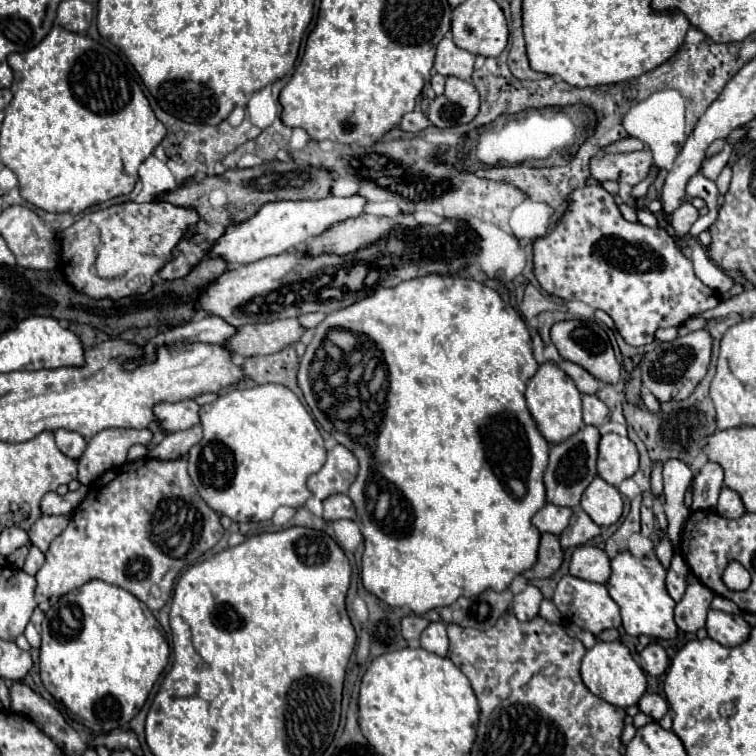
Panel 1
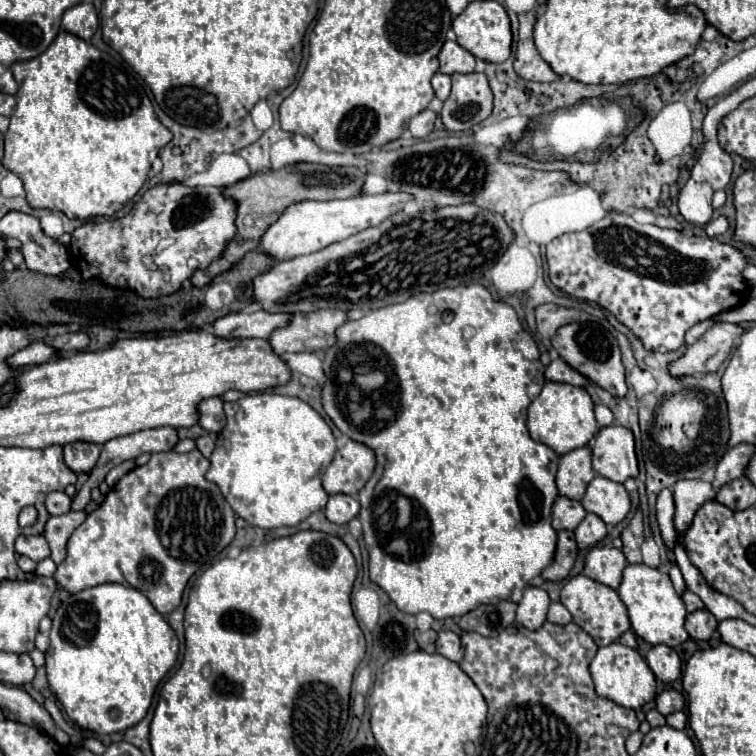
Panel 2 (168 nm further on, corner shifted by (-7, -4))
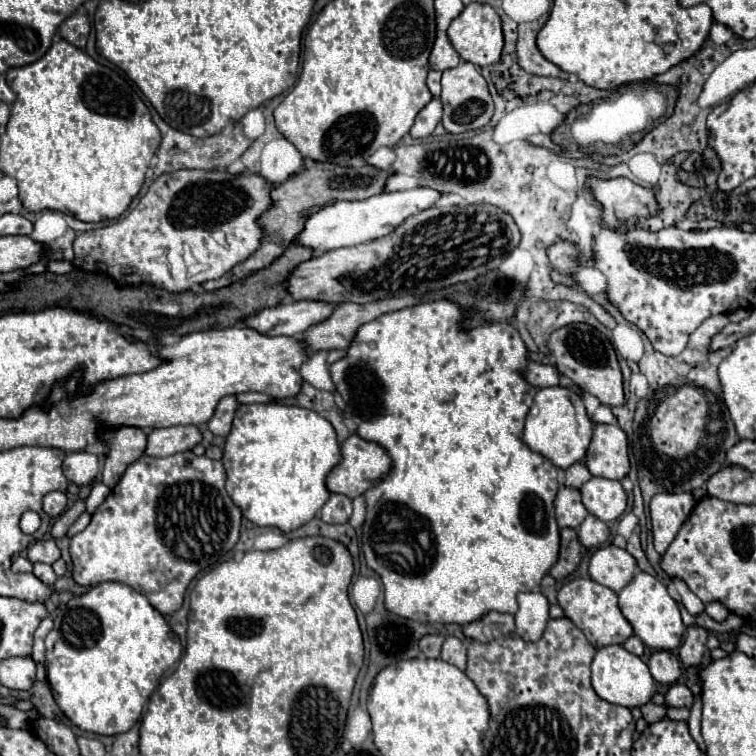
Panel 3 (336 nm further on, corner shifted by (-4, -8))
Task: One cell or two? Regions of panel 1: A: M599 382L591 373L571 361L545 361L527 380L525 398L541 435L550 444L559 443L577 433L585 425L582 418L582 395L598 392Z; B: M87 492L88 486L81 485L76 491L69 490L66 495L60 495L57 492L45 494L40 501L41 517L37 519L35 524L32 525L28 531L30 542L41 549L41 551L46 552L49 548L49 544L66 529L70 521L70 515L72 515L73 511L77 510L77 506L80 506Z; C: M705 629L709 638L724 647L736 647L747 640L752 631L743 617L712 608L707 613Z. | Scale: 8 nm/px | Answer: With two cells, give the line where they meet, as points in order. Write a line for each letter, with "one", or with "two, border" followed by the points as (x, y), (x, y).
A: two, border (558, 363), (558, 366), (573, 381), (576, 388), (582, 394)
B: two, border (41, 514), (55, 515), (69, 516)
C: one

